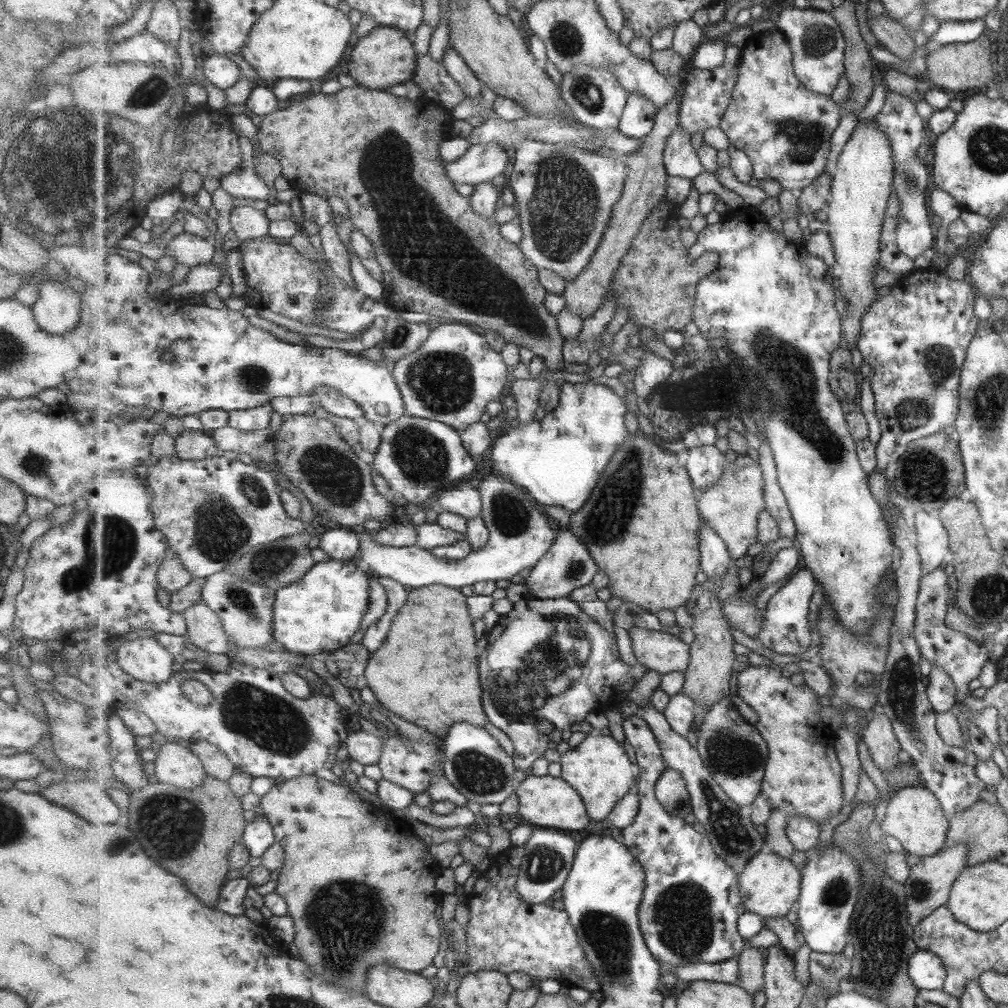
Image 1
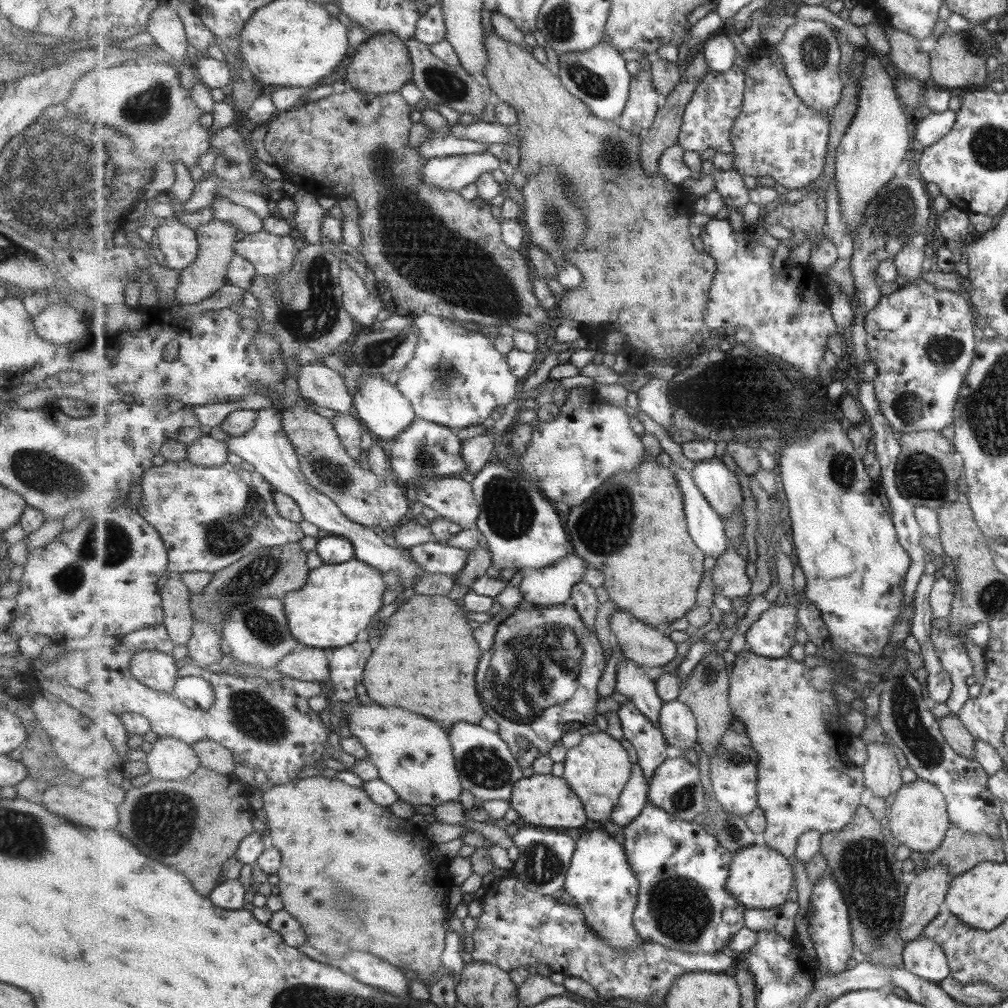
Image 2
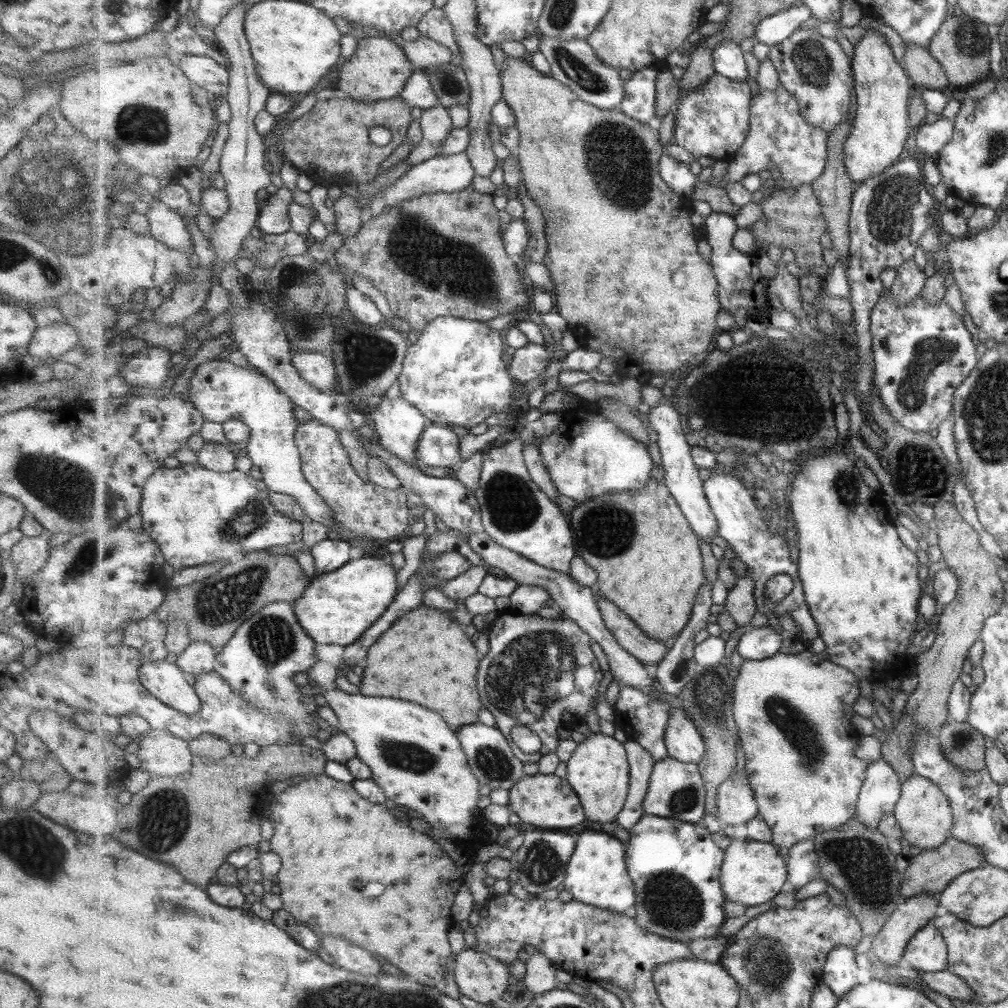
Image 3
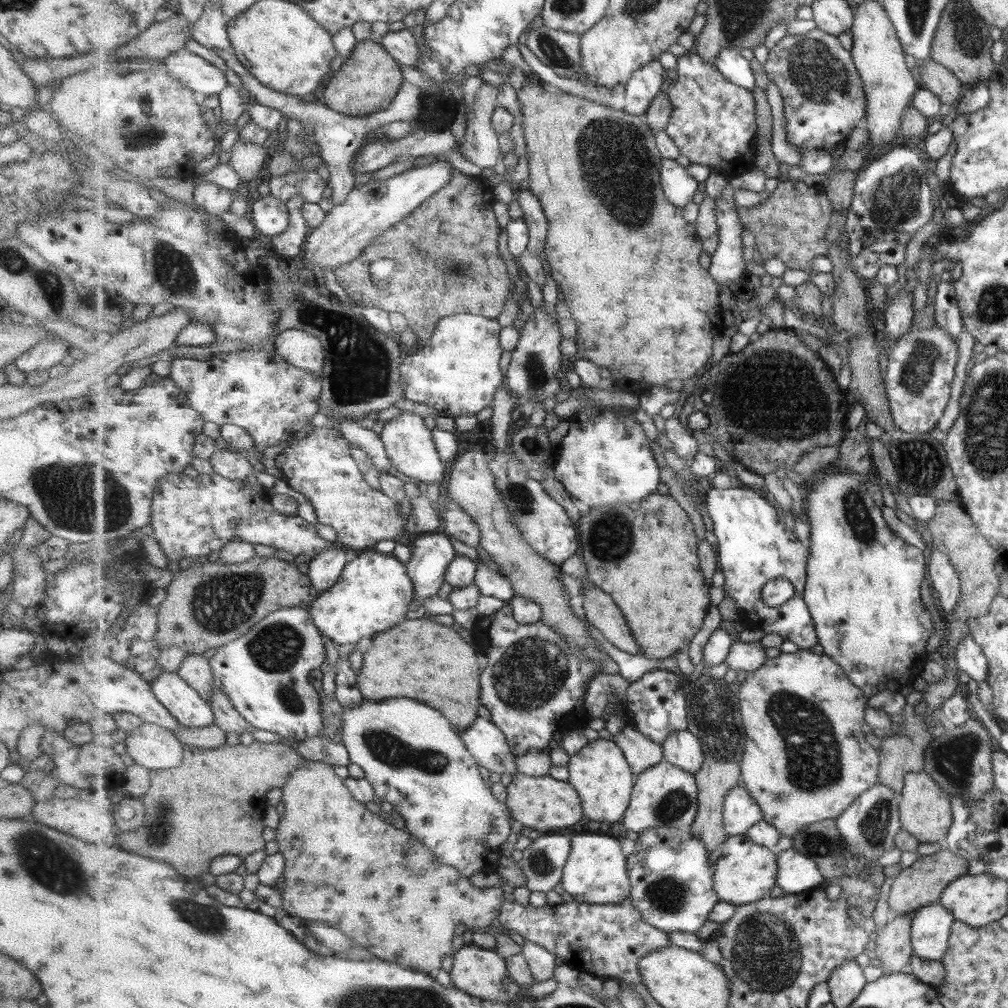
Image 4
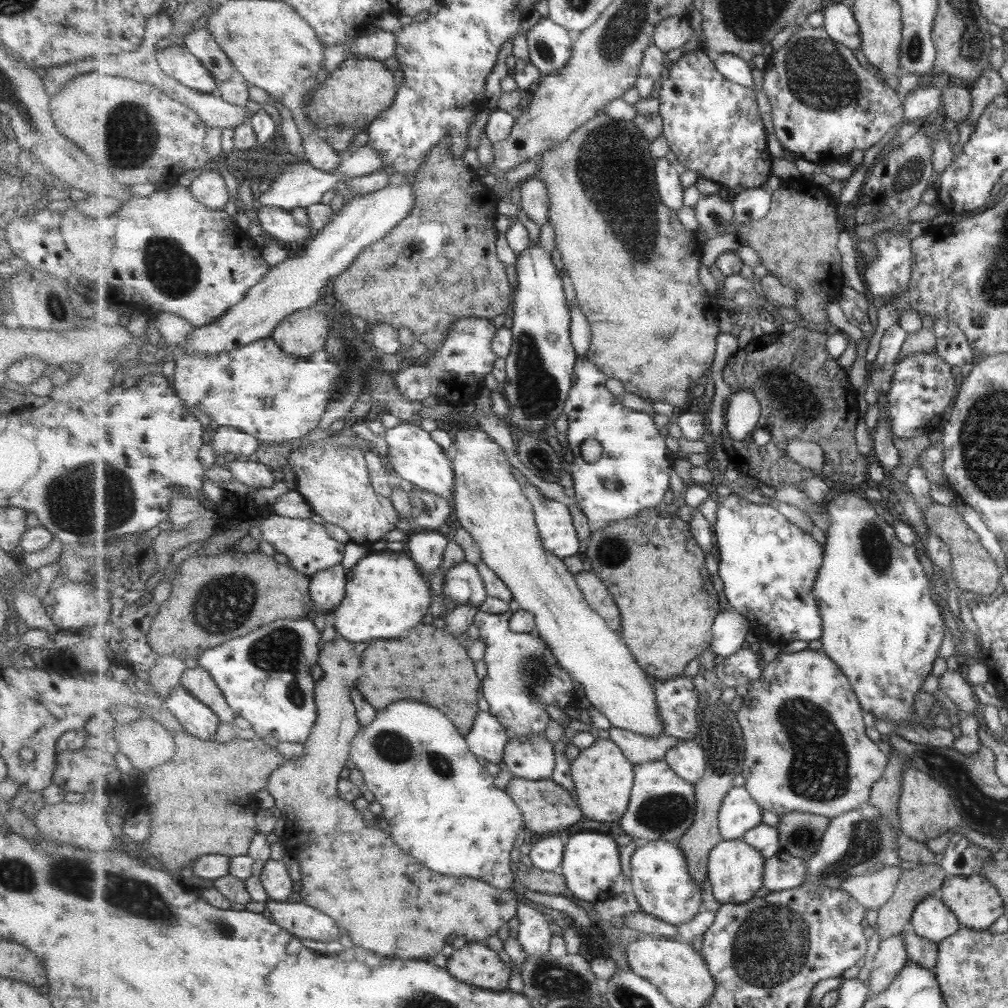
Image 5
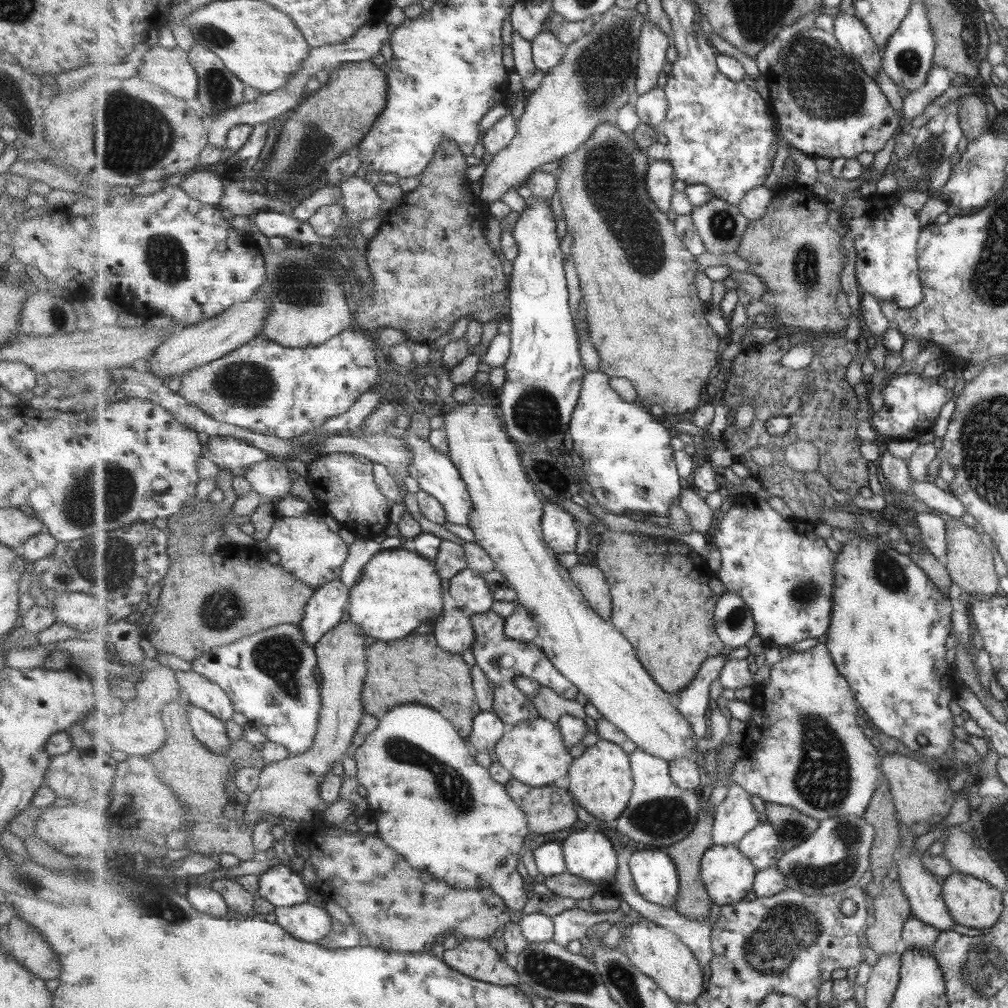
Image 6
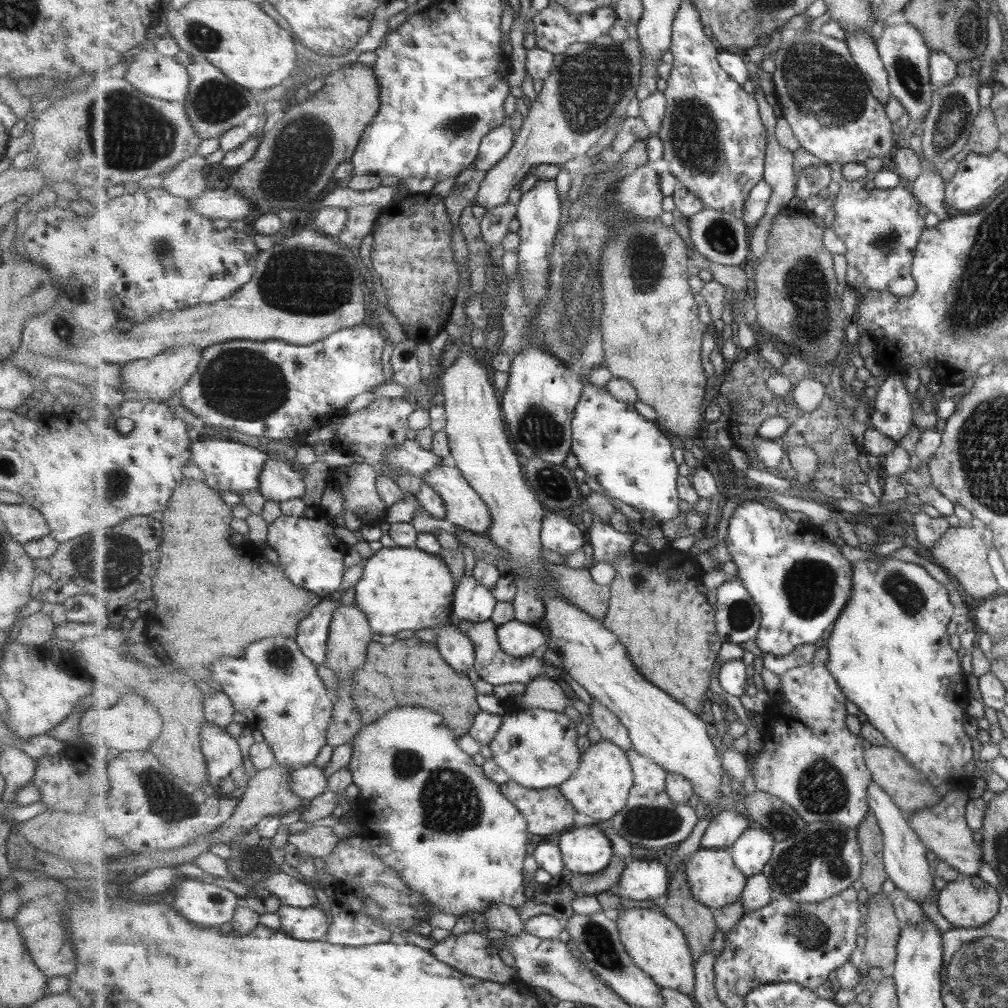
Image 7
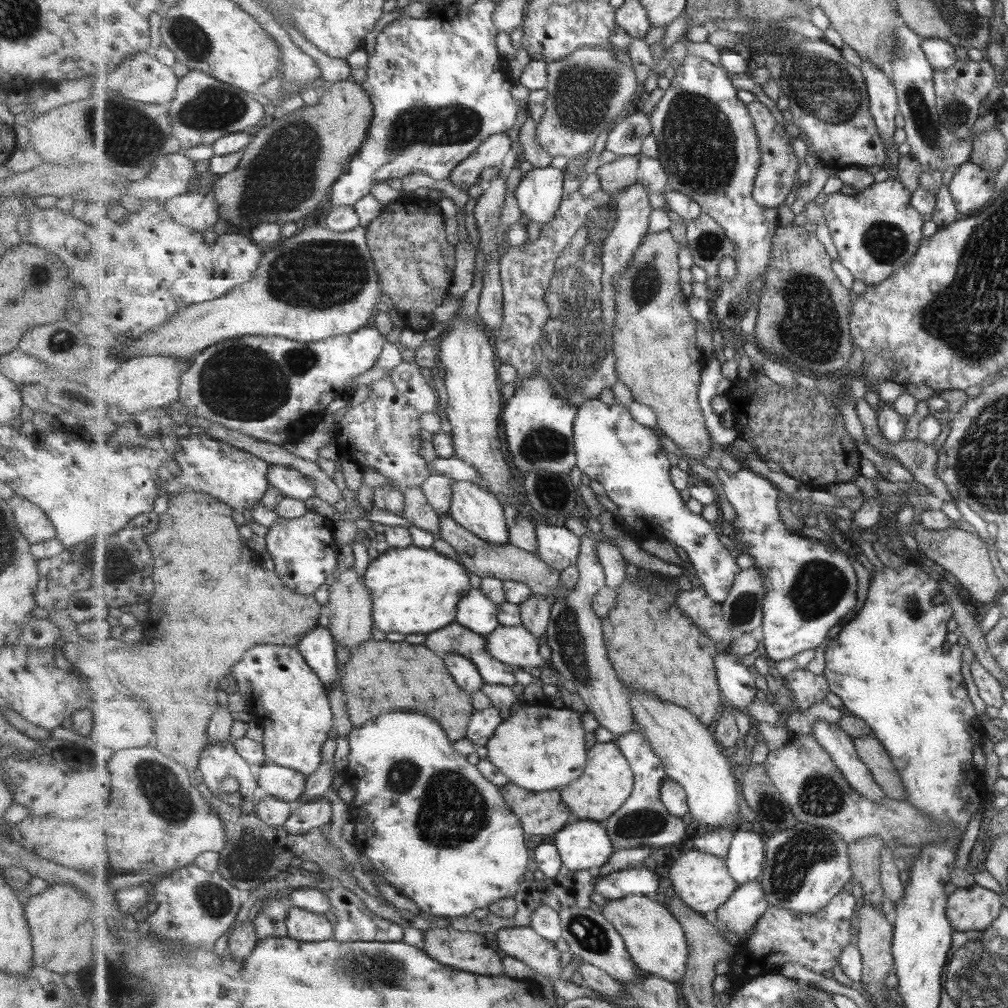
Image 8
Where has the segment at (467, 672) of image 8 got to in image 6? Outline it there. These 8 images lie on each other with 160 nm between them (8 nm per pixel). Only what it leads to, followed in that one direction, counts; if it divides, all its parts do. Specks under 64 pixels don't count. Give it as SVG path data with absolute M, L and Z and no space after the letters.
M455 607L445 610L438 618L435 636L439 638L439 646L451 654L463 654L471 649L476 641L476 634L470 615Z

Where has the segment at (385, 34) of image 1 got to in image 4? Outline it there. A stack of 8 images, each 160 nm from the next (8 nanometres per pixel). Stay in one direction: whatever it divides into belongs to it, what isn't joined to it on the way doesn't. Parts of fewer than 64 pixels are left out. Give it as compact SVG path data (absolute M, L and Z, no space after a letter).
M375 38L359 41L353 55L342 64L340 71L329 81L322 93L331 109L349 117L365 117L388 110L405 81L402 66Z

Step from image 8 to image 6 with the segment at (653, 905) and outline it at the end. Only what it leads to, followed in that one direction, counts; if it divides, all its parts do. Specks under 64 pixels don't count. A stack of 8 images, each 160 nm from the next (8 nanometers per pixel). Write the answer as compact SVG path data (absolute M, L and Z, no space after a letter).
M641 919L631 923L623 930L622 944L624 952L635 966L647 976L650 976L664 992L676 1003L695 1004L705 992L703 990L703 969L690 949L671 929L661 926L649 919Z

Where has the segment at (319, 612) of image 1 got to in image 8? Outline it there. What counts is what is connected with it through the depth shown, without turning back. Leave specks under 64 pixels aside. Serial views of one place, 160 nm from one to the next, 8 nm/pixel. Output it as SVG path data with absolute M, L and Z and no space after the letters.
M417 546L391 548L369 561L363 577L374 598L375 628L401 634L427 634L445 629L458 618L459 603L471 591L471 576L457 560Z

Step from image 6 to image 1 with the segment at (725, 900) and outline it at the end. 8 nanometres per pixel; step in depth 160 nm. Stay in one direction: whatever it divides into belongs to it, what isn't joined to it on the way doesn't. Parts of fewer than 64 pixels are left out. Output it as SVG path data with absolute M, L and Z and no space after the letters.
M768 849L758 852L740 874L739 884L747 912L768 919L789 914L802 891L802 871L788 858Z

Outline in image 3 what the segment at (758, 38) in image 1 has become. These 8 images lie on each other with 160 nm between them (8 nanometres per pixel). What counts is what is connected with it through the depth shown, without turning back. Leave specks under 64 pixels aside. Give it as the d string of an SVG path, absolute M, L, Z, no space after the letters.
M779 84L777 90L762 88L757 97L751 100L750 136L730 161L730 170L722 179L712 177L706 184L727 188L729 184L743 181L763 170L772 172L777 168L780 184L793 187L813 184L825 173L828 161L828 142L830 133L812 124L807 124L797 99Z

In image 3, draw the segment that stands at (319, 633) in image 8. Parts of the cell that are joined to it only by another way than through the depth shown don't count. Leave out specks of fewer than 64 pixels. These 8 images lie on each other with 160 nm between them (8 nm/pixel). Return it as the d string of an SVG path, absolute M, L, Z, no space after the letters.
M328 540L317 543L309 552L314 558L315 576L328 574L347 565L349 552L354 543L343 540Z

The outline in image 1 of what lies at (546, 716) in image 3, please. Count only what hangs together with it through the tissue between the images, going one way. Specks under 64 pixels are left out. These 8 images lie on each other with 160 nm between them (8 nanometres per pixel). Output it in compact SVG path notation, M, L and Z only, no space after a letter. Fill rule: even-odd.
M528 596L514 604L511 612L501 616L491 630L489 646L481 656L483 704L490 722L512 741L518 770L529 771L537 759L563 740L567 728L587 720L591 712L597 711L597 702L607 688L618 688L621 683L633 679L638 681L647 669L641 663L635 667L627 666L620 656L617 636L605 630L595 618L583 612L580 603L569 597L540 600ZM540 720L551 722L553 732L544 735L536 727Z

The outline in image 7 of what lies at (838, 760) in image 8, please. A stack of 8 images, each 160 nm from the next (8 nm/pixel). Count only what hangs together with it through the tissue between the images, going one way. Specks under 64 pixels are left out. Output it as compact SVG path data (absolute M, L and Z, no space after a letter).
M871 781L868 791L870 810L877 817L884 834L884 863L890 880L898 887L898 890L902 890L909 898L921 904L924 898L937 894L937 890L933 887L932 865L925 859L926 847L923 846L918 835L911 830L905 814L899 810L899 806L893 802L893 798L878 782Z

